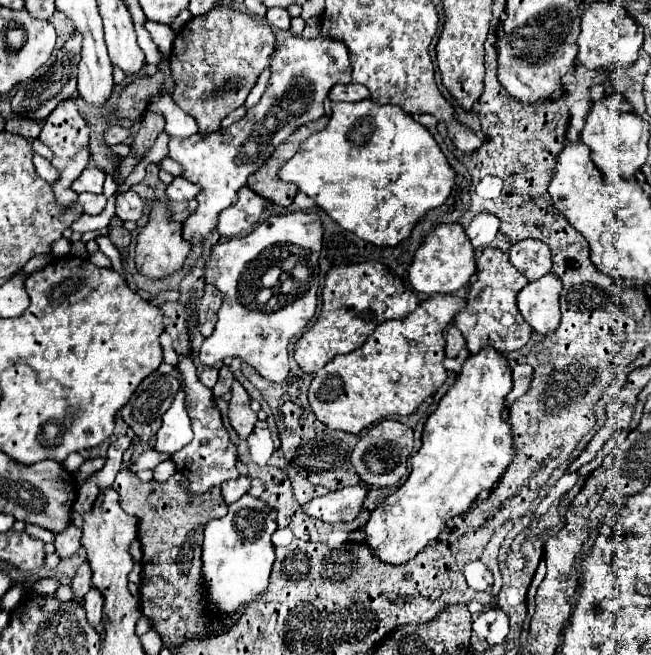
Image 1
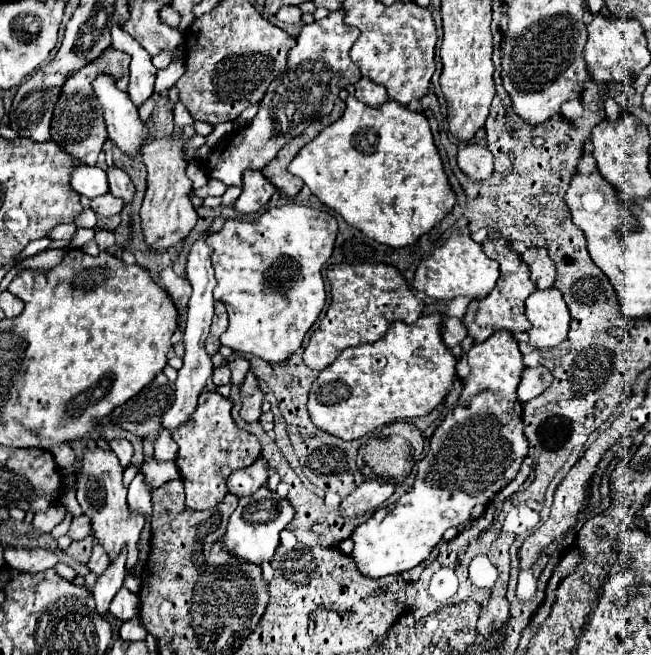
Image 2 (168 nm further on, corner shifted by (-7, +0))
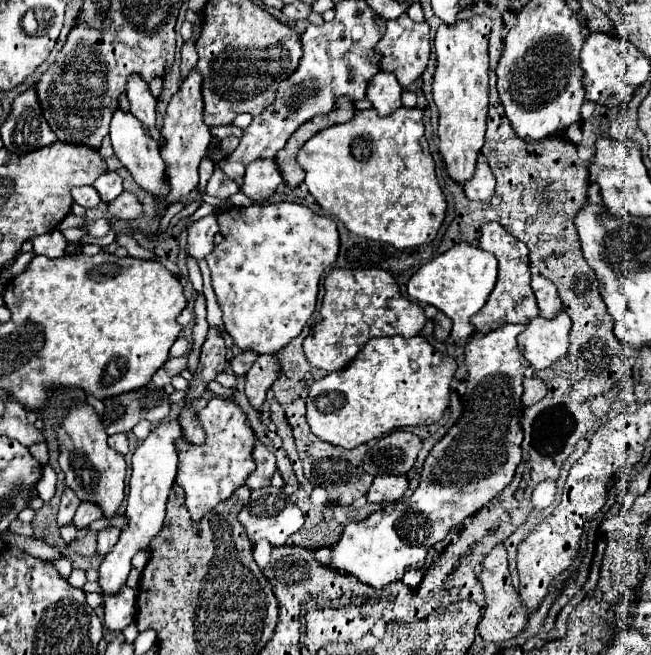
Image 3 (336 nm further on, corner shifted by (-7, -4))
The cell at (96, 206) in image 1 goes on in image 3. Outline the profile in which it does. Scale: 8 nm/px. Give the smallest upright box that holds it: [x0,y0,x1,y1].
[109,191,141,219]

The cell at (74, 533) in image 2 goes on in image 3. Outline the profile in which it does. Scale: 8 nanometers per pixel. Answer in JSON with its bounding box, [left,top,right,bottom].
[73,501,103,529]

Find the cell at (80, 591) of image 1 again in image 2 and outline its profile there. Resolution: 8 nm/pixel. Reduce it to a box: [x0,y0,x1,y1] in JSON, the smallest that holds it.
[87,543,109,577]

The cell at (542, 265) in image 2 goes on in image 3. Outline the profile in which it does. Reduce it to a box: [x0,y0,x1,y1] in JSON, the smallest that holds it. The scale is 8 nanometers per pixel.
[531,273,563,317]

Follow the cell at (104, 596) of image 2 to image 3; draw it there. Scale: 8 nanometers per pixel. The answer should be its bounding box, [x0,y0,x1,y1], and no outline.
[99,419,183,593]

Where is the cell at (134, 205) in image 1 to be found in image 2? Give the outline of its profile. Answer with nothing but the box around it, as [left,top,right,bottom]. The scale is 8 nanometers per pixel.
[107,167,135,205]

